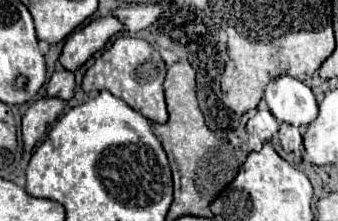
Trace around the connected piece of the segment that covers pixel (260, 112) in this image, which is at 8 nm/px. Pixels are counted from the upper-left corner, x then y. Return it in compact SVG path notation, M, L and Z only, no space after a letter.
M262 100L262 102L258 104L258 108L256 108L256 114L248 120L246 130L248 130L250 134L258 134L260 140L264 140L264 142L270 142L270 140L276 136L278 128L280 128L278 120L272 116L272 112L270 112L268 106L266 106L266 102Z

